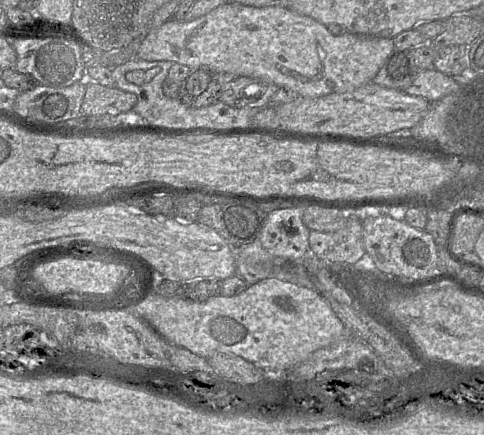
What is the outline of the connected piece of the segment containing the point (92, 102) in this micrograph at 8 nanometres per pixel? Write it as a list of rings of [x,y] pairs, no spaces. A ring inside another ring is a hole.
[[[86,81],[86,92],[81,105],[81,116],[116,116],[133,110],[137,96],[116,87]]]

